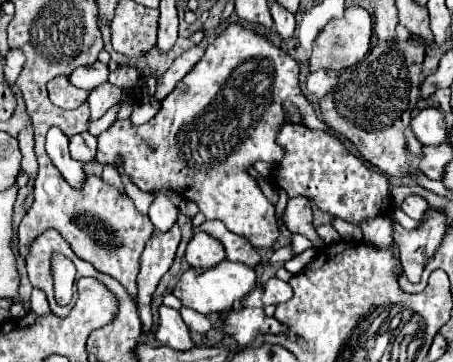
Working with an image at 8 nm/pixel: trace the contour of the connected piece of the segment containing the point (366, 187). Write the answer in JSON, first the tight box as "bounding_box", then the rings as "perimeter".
{"bounding_box":[272,124,392,226],"perimeter":[[[284,124],[278,134],[278,144],[284,146],[284,160],[272,168],[276,184],[288,192],[290,198],[306,196],[334,218],[342,218],[360,226],[368,218],[386,216],[392,210],[388,176],[372,170],[360,156],[352,154],[340,138],[322,130],[310,130],[300,124]]]}

